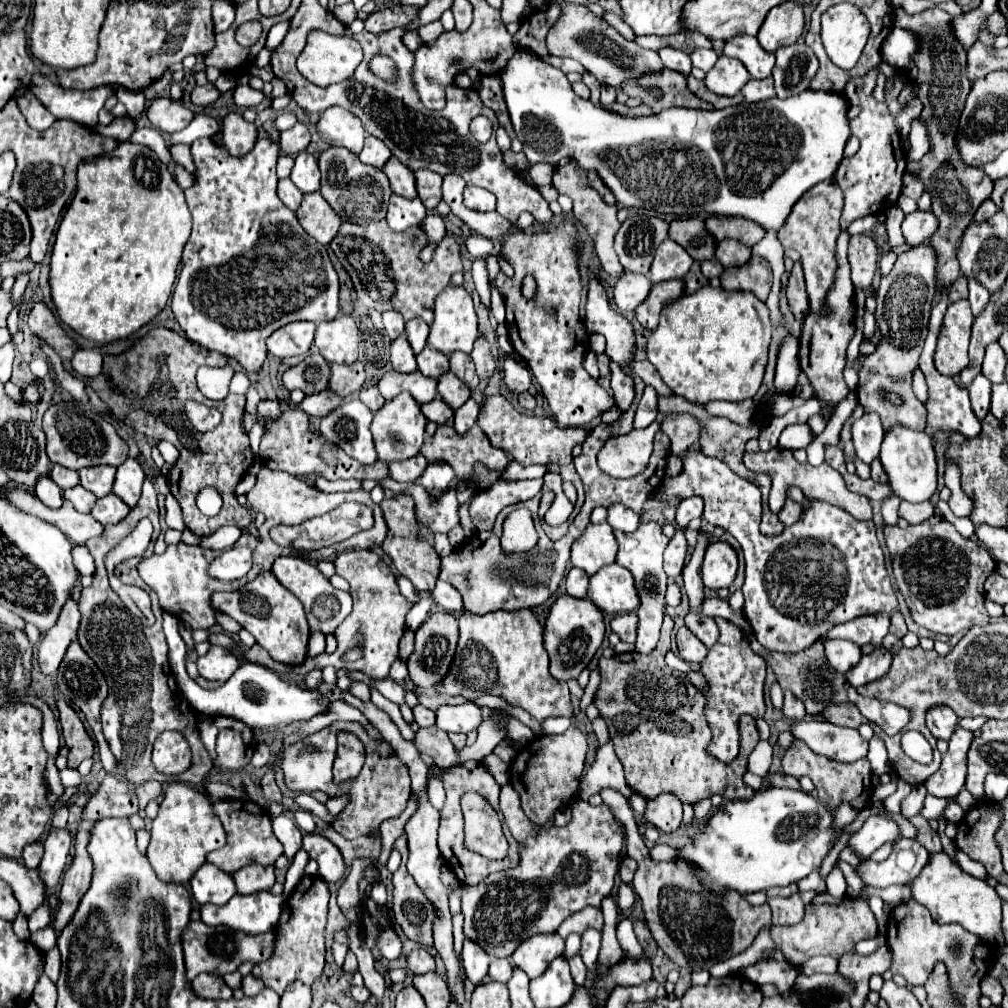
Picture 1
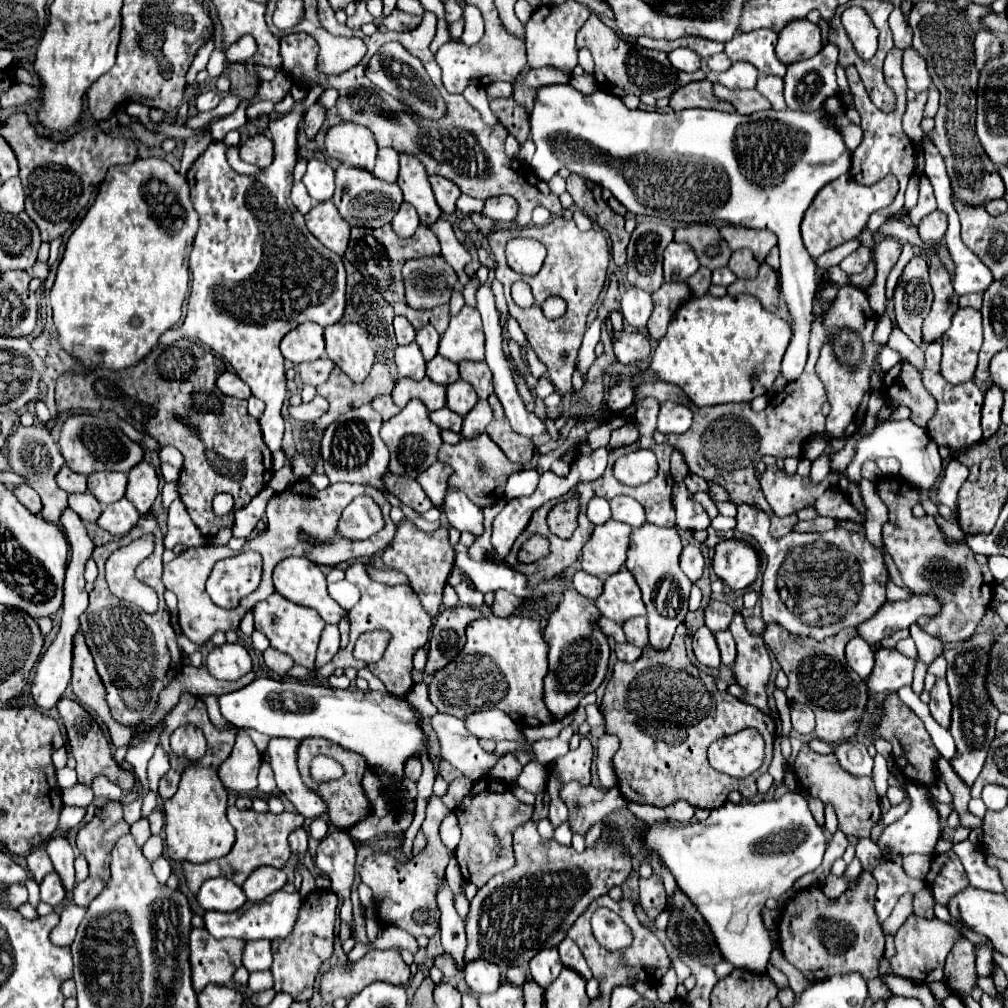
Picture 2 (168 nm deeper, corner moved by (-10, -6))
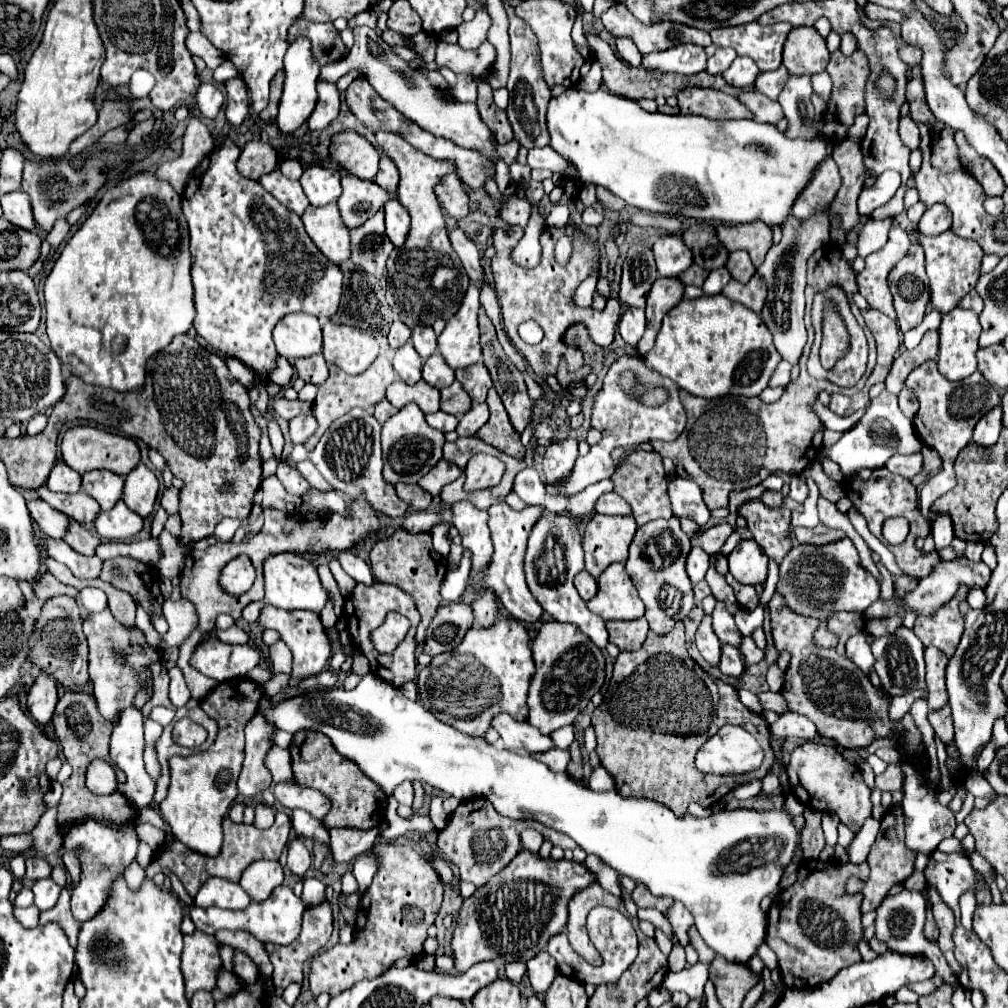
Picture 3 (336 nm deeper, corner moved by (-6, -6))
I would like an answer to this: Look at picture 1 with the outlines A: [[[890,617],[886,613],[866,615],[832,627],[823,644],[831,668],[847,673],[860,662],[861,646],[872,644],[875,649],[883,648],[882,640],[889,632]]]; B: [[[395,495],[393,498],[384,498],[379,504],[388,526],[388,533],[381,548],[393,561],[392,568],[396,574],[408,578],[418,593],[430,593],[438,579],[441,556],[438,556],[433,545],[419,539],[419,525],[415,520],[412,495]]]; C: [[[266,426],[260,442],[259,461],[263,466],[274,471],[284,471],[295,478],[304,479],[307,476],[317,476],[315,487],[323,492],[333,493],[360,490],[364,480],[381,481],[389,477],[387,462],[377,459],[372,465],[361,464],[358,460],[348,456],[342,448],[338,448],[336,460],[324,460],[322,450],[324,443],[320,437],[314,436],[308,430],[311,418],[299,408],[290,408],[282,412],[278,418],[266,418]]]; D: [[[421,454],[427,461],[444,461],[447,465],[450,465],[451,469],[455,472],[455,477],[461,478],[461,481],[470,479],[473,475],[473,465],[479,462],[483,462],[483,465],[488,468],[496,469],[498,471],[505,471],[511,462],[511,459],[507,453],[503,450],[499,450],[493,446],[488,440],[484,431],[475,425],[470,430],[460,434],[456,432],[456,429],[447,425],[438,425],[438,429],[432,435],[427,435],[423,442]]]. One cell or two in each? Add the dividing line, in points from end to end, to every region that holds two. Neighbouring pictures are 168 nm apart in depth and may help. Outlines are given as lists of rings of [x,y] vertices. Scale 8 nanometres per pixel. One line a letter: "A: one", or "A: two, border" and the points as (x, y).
A: two, border (826, 639), (848, 639), (859, 647)
B: one
C: two, border (317, 477), (320, 475), (328, 480), (349, 479), (353, 477), (361, 481)
D: one

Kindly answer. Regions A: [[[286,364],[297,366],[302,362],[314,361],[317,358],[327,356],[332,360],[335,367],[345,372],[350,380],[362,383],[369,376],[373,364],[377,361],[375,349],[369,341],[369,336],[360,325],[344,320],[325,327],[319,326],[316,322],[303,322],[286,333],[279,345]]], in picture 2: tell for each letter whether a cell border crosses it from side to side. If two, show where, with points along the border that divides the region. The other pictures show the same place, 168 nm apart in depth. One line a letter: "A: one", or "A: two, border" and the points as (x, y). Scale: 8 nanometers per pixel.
A: two, border (323, 327), (322, 335), (325, 355)

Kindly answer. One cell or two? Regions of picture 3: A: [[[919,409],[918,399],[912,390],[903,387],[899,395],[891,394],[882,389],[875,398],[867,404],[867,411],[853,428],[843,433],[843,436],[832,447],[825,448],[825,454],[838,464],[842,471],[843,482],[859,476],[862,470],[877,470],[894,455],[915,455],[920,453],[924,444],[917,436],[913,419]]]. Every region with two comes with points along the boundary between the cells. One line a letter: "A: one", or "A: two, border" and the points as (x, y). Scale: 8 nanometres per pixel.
A: two, border (897, 395), (899, 409), (912, 419)

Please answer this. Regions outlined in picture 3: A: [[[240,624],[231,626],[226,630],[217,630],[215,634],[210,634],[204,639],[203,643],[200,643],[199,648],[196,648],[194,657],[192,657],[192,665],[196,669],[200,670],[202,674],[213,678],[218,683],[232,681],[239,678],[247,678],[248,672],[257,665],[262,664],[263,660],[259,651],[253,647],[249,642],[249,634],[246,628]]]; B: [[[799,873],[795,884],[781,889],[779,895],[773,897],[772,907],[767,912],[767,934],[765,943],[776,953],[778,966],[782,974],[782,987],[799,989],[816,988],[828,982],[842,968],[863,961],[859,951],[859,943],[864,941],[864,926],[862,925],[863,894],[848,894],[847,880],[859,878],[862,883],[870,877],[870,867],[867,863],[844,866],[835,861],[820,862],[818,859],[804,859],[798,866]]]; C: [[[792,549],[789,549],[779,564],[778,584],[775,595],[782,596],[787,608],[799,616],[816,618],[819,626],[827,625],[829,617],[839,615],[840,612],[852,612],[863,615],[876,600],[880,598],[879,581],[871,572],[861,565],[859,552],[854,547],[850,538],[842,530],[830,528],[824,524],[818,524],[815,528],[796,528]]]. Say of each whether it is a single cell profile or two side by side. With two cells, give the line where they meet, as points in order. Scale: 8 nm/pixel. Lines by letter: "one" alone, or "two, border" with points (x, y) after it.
A: two, border (215, 633), (224, 642), (233, 644), (249, 643)
B: one
C: two, border (845, 537), (821, 544), (794, 542)

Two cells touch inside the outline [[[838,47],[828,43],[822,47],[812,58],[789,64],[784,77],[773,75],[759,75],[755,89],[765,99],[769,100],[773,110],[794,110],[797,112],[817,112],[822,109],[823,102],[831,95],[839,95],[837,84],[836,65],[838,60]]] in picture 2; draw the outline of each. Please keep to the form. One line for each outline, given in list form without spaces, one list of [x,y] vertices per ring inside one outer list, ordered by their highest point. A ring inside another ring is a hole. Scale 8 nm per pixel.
[[[828,43],[822,47],[812,58],[789,64],[787,72],[783,77],[784,100],[787,109],[797,112],[817,112],[822,109],[823,102],[831,95],[839,95],[837,84],[836,65],[838,60],[838,47],[836,44]]]
[[[759,75],[755,86],[757,92],[760,92],[765,99],[769,100],[773,110],[787,110],[784,100],[783,77],[773,75]]]

